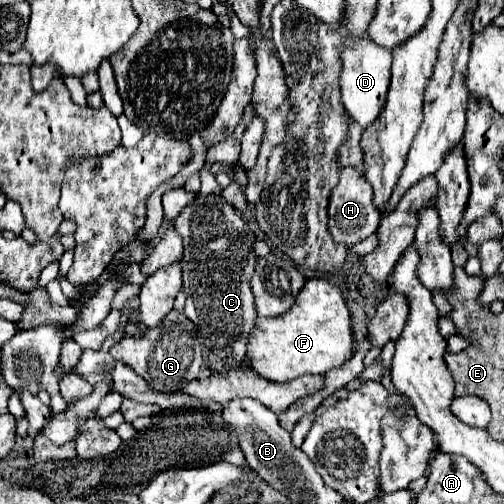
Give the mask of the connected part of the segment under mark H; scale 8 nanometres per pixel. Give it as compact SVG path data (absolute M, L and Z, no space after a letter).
M344 168L340 172L340 182L332 190L330 206L328 206L328 228L336 242L346 244L352 248L356 242L368 238L376 232L380 224L380 212L372 204L372 186L370 182L356 170L356 168Z

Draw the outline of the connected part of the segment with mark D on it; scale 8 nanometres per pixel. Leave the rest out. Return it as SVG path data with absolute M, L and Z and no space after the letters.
M368 36L360 38L350 38L348 50L342 56L344 60L344 70L340 78L340 88L342 88L342 102L346 112L354 122L358 122L362 128L366 128L370 122L374 122L386 104L386 94L390 86L390 64L392 64L392 54L390 50L374 44L368 40Z

